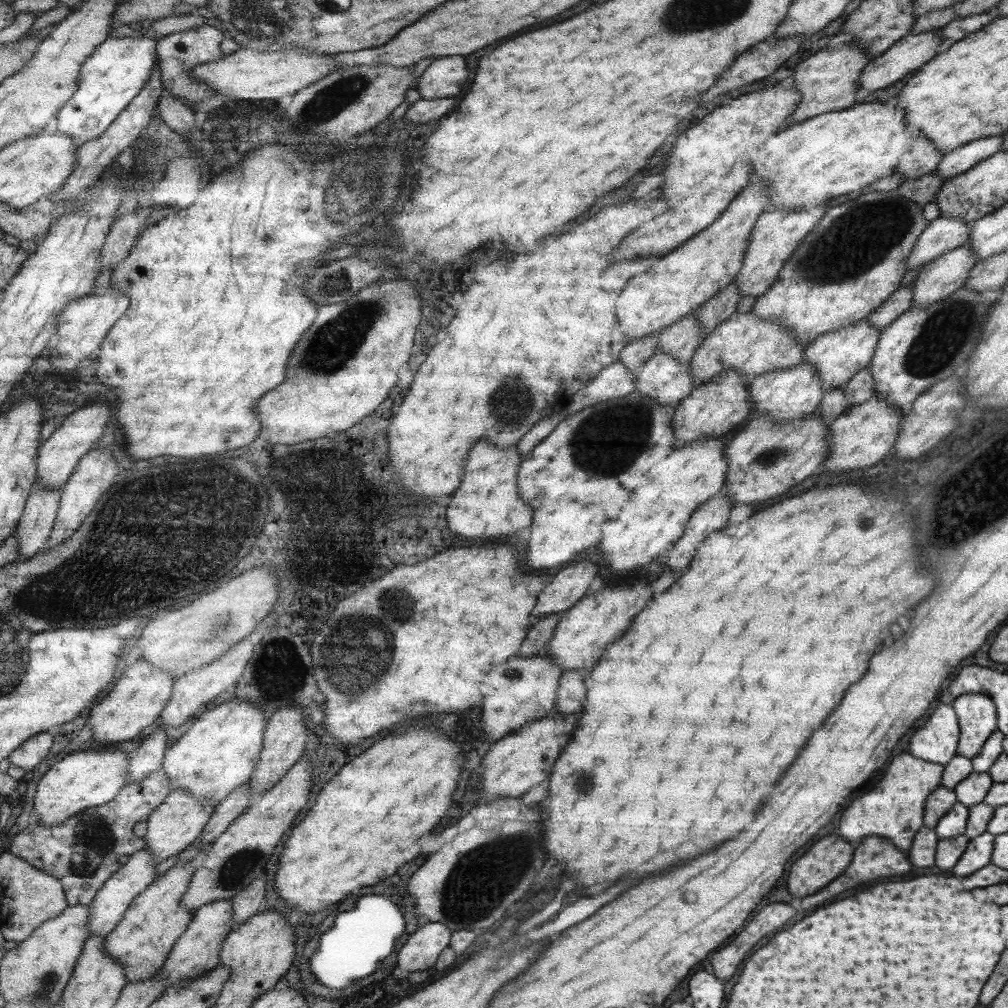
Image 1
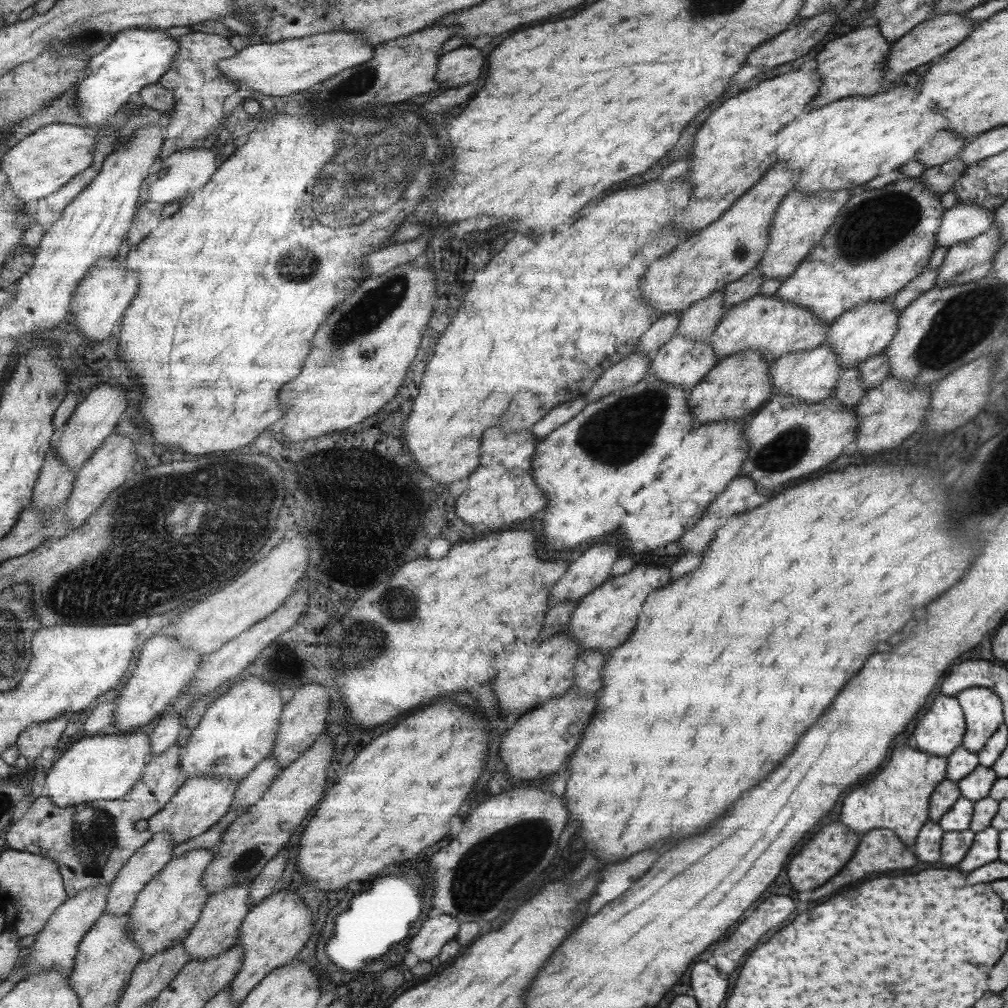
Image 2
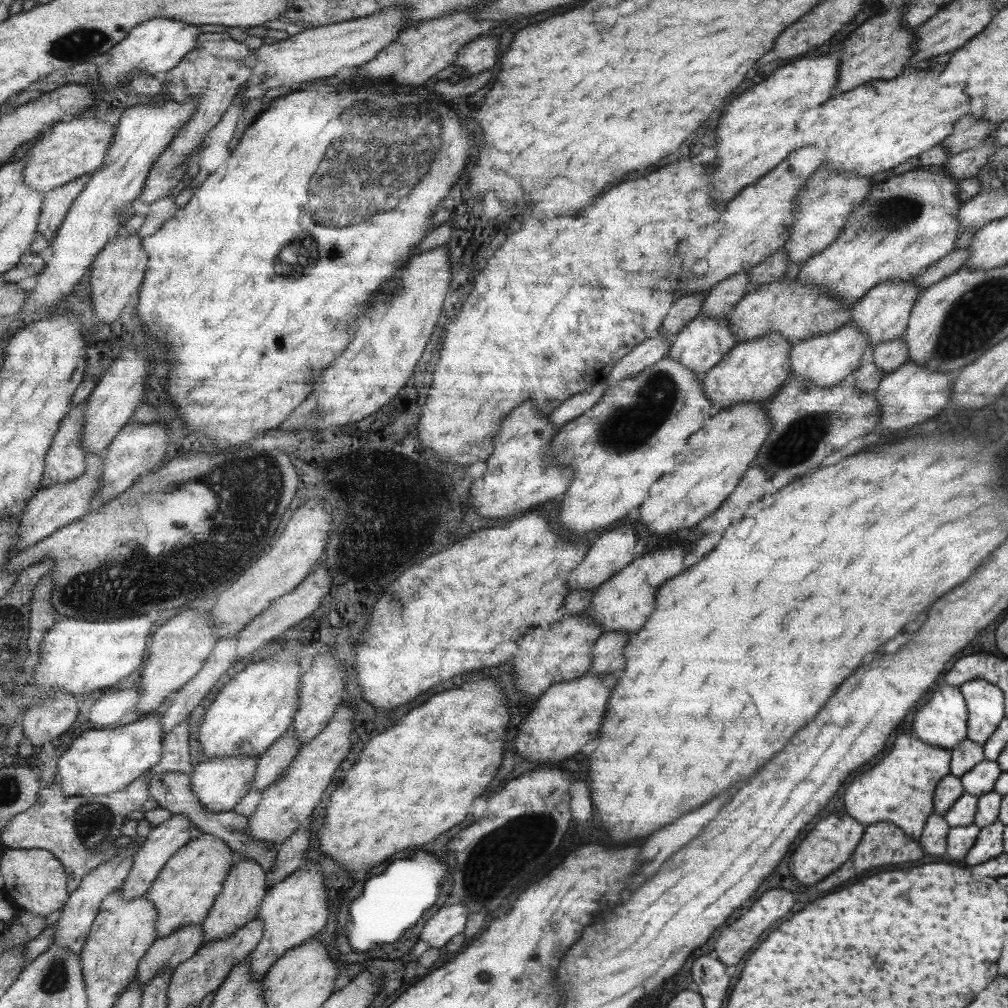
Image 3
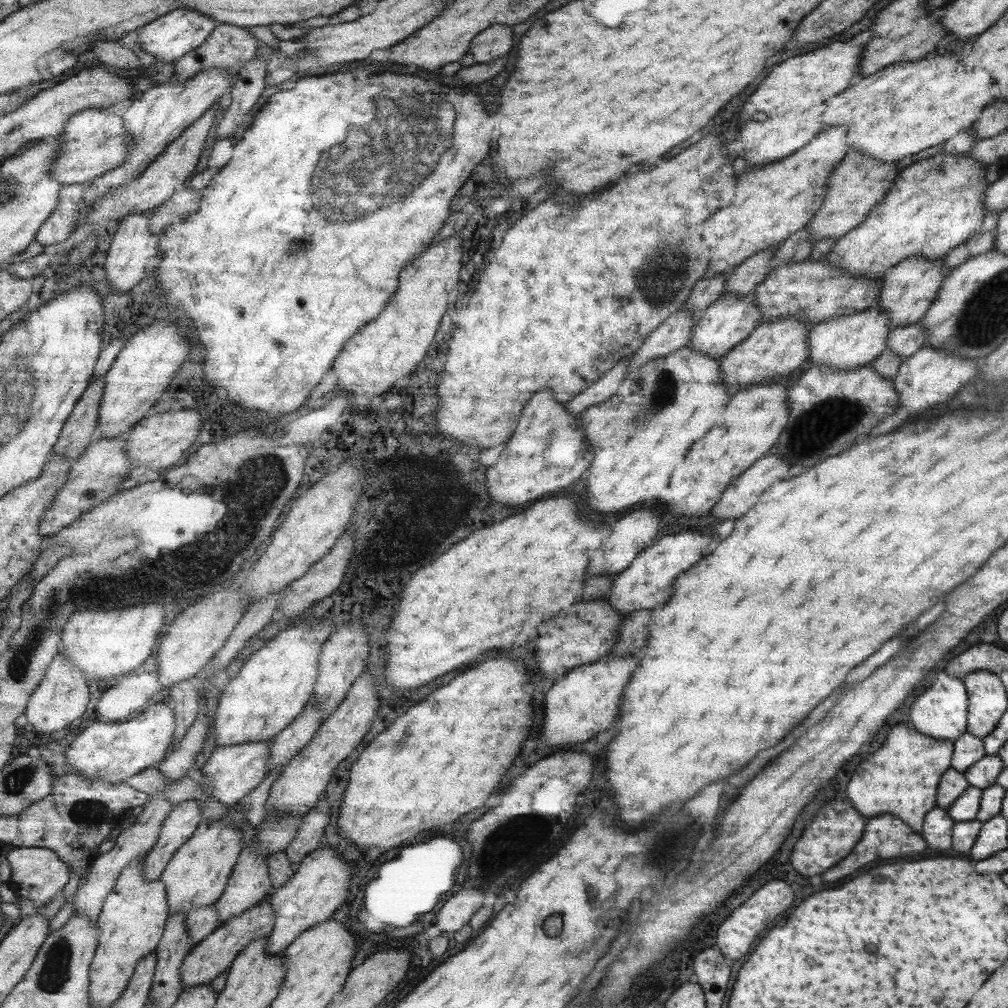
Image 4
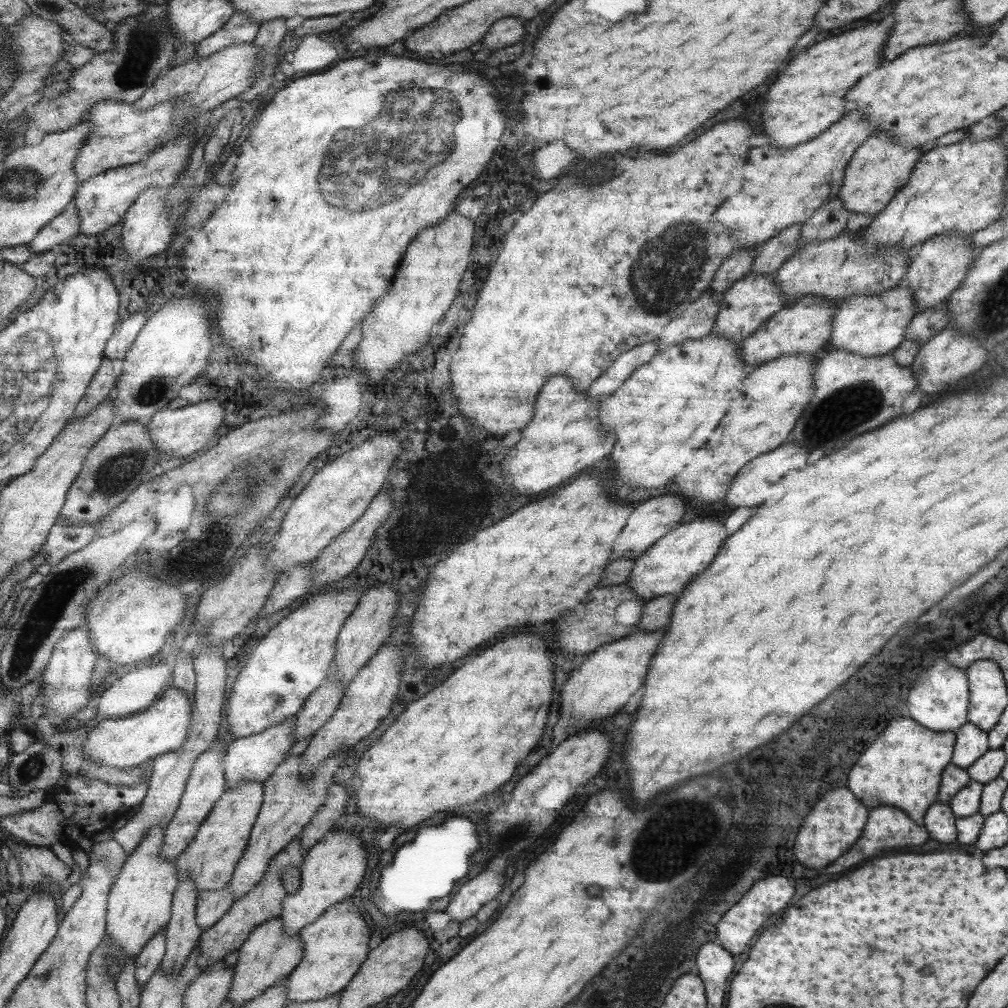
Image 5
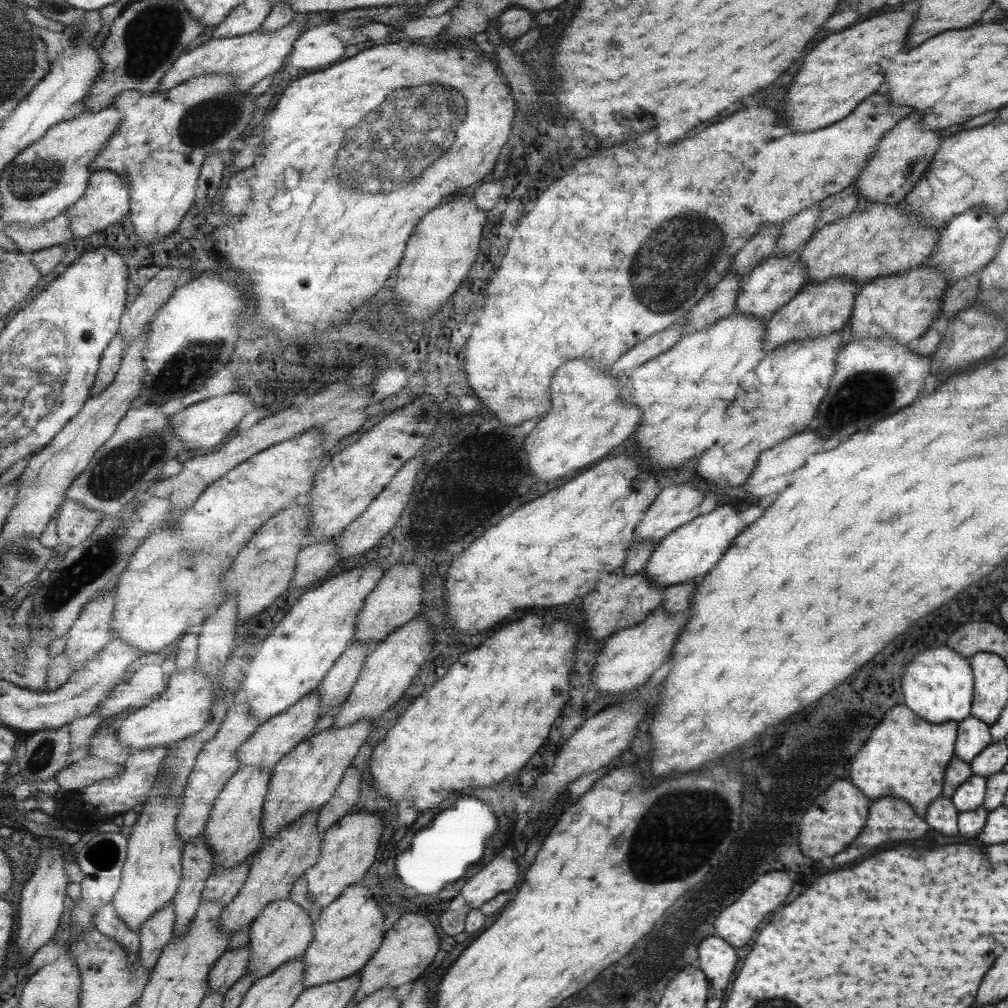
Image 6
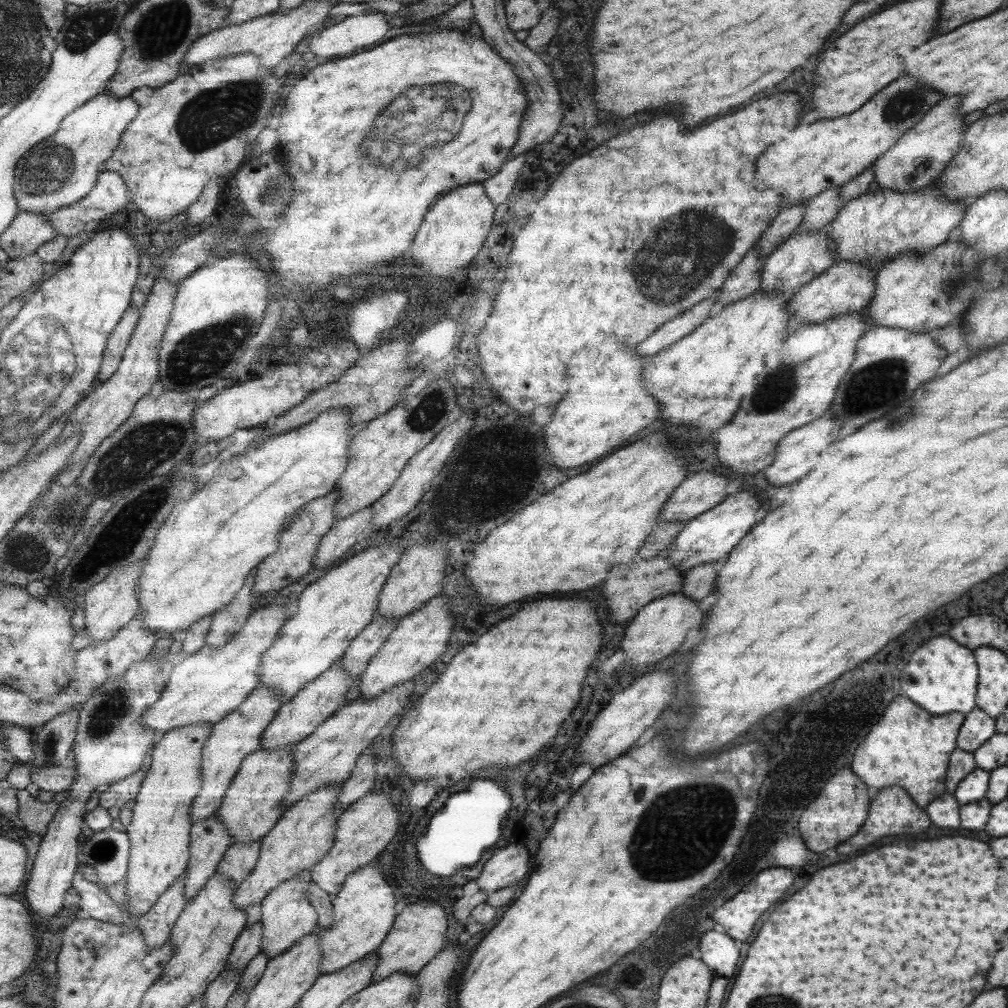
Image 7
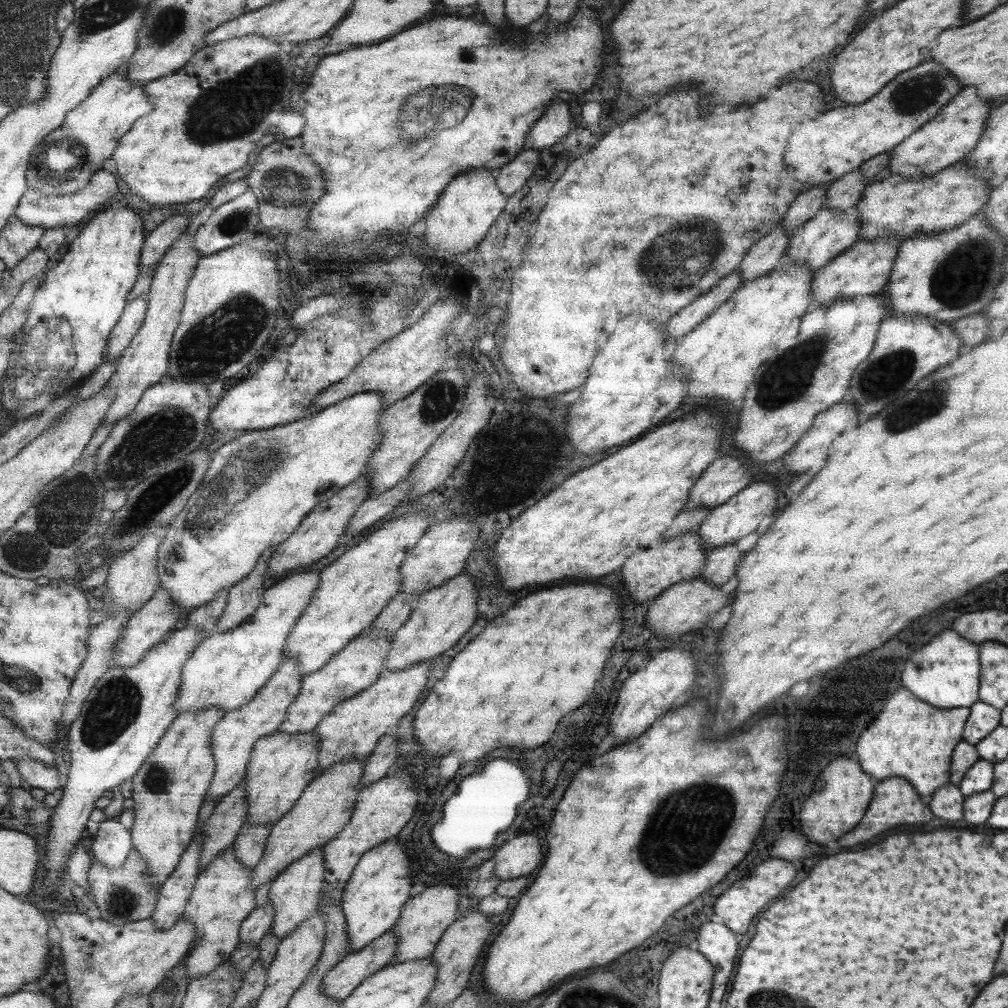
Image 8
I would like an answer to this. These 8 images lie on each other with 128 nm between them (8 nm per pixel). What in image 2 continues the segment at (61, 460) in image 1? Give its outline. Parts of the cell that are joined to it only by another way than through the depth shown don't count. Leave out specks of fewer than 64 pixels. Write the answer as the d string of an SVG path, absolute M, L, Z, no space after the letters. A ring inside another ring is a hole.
M100 383L97 388L84 397L77 410L69 419L64 432L58 434L53 443L53 450L64 460L64 463L77 472L85 466L86 462L100 449L100 446L109 438L121 420L121 416L127 412L129 398L127 390L123 386L115 384Z

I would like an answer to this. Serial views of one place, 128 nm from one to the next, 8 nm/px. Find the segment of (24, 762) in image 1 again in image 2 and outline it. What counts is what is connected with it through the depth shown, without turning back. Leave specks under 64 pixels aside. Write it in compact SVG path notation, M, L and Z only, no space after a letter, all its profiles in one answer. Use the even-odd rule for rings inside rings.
M63 715L47 722L28 726L28 729L25 729L18 738L20 754L25 758L29 756L36 759L41 756L45 748L57 746L71 719L71 716Z

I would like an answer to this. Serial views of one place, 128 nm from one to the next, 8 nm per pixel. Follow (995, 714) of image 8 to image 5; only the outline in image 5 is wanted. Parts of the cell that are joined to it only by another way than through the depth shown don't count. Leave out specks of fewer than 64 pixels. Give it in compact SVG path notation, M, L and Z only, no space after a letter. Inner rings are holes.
M967 722L954 734L956 739L951 763L959 768L971 766L988 749L987 733L974 724Z

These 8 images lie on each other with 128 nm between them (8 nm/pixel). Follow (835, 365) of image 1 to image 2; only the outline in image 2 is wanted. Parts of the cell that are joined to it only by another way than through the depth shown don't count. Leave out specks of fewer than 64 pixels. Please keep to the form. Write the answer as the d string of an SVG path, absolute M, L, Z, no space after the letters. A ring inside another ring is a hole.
M890 299L883 301L867 301L837 317L826 333L826 340L821 345L829 347L838 358L838 365L847 368L855 361L863 362L866 358L877 356L897 335L898 317L901 312L891 304Z

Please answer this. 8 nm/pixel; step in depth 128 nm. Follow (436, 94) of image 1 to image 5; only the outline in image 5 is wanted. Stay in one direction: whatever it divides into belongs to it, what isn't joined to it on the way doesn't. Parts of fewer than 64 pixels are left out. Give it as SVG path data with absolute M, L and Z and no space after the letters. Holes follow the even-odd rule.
M503 17L490 26L488 32L483 35L482 48L488 48L493 52L495 49L515 45L526 33L522 19L515 17Z

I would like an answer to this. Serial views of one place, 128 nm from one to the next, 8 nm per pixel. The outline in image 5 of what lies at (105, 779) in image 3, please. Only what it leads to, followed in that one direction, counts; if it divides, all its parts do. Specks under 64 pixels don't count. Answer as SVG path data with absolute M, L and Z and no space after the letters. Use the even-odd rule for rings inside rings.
M167 686L158 700L145 711L117 720L104 720L89 735L83 750L93 761L103 761L117 768L144 765L147 760L183 745L190 734L192 720L191 700L177 687Z

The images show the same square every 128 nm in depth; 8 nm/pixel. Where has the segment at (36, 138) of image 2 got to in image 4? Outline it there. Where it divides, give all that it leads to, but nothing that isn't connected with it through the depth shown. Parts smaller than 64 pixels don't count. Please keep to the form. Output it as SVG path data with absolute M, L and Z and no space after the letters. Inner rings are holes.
M85 110L75 117L72 117L67 123L65 132L59 136L61 140L61 149L59 149L60 157L52 164L52 175L59 179L59 182L67 185L83 184L89 185L100 176L119 168L127 159L129 147L130 130L126 127L126 120L122 116L117 116L109 110Z

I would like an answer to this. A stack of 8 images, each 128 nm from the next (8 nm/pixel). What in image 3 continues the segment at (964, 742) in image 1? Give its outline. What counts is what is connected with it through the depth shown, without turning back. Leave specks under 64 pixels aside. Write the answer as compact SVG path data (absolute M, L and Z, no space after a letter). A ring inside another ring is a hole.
M974 678L957 687L962 692L968 708L969 724L966 725L966 738L982 746L1005 716L1002 690L982 678Z

